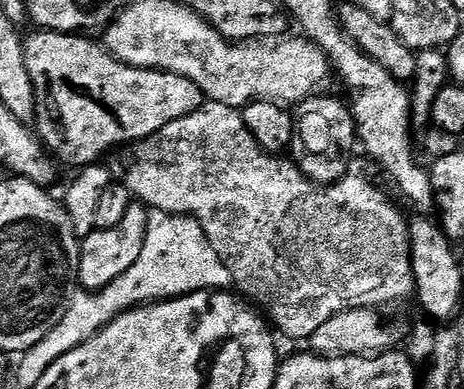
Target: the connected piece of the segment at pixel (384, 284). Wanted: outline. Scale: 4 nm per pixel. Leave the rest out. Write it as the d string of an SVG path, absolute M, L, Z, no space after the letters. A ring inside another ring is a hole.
M206 101L201 109L191 112L191 116L167 124L158 134L152 134L138 146L141 147L137 150L137 159L134 160L129 175L124 175L123 178L125 186L133 193L134 199L155 210L162 210L168 214L183 214L195 219L203 228L211 248L215 248L215 252L219 252L219 260L223 260L227 272L231 272L233 286L254 307L264 311L268 321L280 333L298 340L308 340L315 332L315 328L327 324L327 320L331 320L331 316L335 316L339 312L382 308L381 306L387 305L388 302L401 302L404 298L412 299L414 297L413 253L409 239L410 219L401 215L400 208L383 191L376 190L365 178L356 178L356 173L353 172L346 174L344 178L329 186L321 186L317 182L312 182L310 178L305 178L301 169L288 157L274 156L261 149L261 146L251 136L247 124L243 124L240 109L222 102Z

